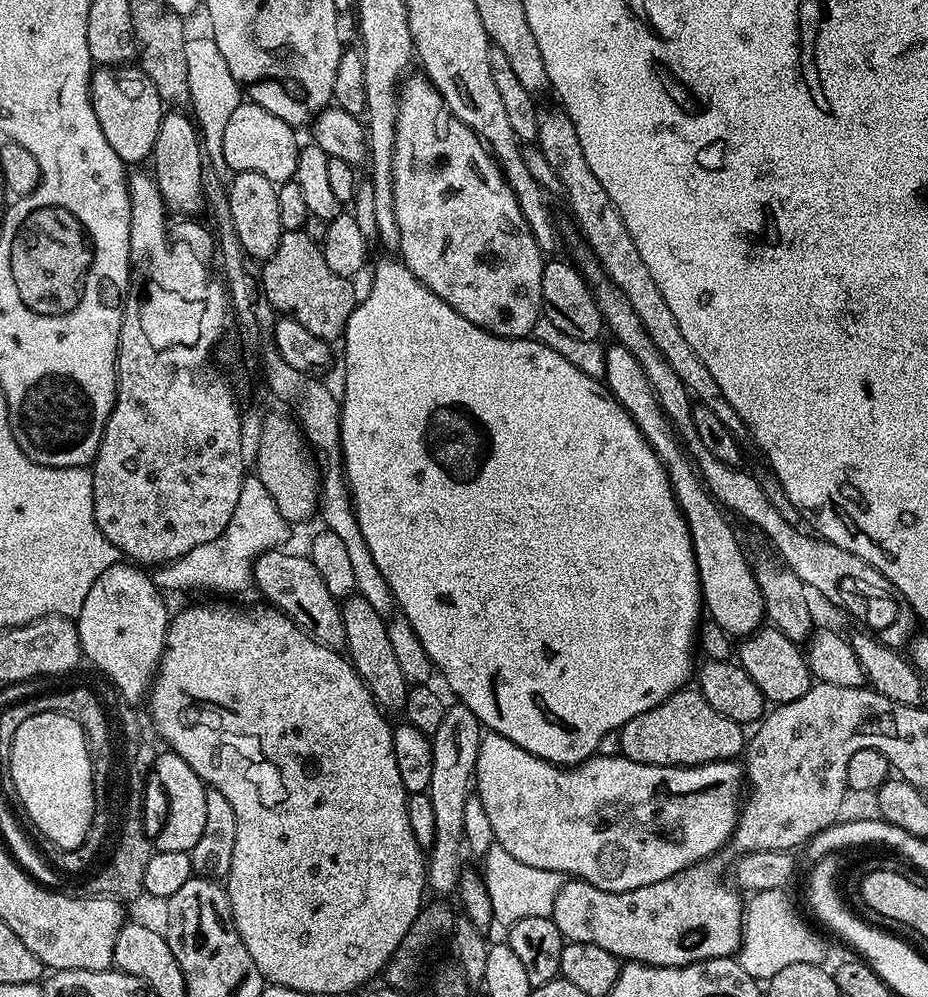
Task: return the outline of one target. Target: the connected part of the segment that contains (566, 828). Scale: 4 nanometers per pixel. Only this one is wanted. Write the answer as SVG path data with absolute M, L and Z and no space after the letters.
M485 731L481 735L478 746L474 792L480 796L483 809L486 810L487 817L490 818L495 843L504 848L506 854L514 854L514 858L518 858L518 862L526 862L526 866L538 866L542 870L554 870L561 874L567 874L569 877L579 878L588 884L598 886L598 890L625 892L626 890L638 890L642 886L650 886L654 882L662 882L662 878L673 876L684 868L689 868L691 864L707 861L711 857L708 855L718 851L727 838L729 841L733 835L736 818L740 815L742 807L742 781L746 776L743 767L736 760L719 760L713 764L699 764L693 768L671 768L657 764L639 764L623 754L600 755L589 755L584 758L580 765L577 763L572 767L561 766L522 750L522 746L510 742L510 738L499 736L496 732Z

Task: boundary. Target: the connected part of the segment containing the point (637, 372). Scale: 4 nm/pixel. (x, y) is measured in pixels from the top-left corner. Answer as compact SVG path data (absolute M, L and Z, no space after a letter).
M613 343L604 353L606 368L602 377L607 391L627 410L638 430L648 440L648 445L656 451L664 463L668 480L672 484L680 512L686 518L690 538L694 546L694 558L698 566L700 594L710 615L711 623L722 626L722 630L732 638L751 636L765 623L764 599L756 581L753 565L744 557L744 548L736 537L734 529L728 525L721 505L713 499L698 475L693 461L680 449L677 433L670 423L657 395L650 386L640 360L626 350L626 346Z

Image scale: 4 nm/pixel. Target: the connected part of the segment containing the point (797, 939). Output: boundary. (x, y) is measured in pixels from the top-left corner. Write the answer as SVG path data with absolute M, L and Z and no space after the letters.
M783 888L762 890L747 901L743 934L736 958L755 980L769 980L790 964L814 963L821 965L826 956L823 938L806 922L794 901Z

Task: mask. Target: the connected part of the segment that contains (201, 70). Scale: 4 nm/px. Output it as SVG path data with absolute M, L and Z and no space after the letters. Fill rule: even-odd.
M210 36L192 38L184 41L186 48L187 81L190 85L190 112L200 134L203 145L218 150L222 146L222 134L226 122L242 102L241 83L234 78L222 57L222 52ZM192 108L192 109L191 109Z

